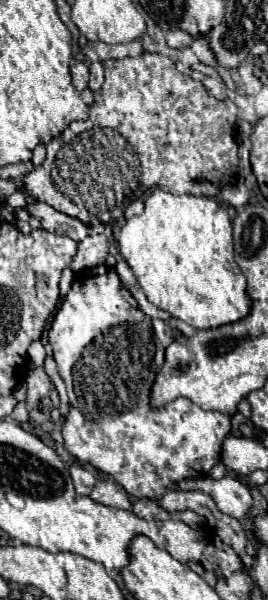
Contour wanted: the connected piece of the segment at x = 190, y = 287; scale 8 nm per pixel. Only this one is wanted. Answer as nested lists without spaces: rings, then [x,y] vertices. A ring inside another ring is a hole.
[[[156,189],[144,201],[144,213],[126,221],[118,236],[119,251],[150,303],[186,321],[194,329],[216,329],[248,317],[252,301],[246,293],[246,279],[234,261],[232,223],[227,210],[214,198],[194,195],[172,195]]]

